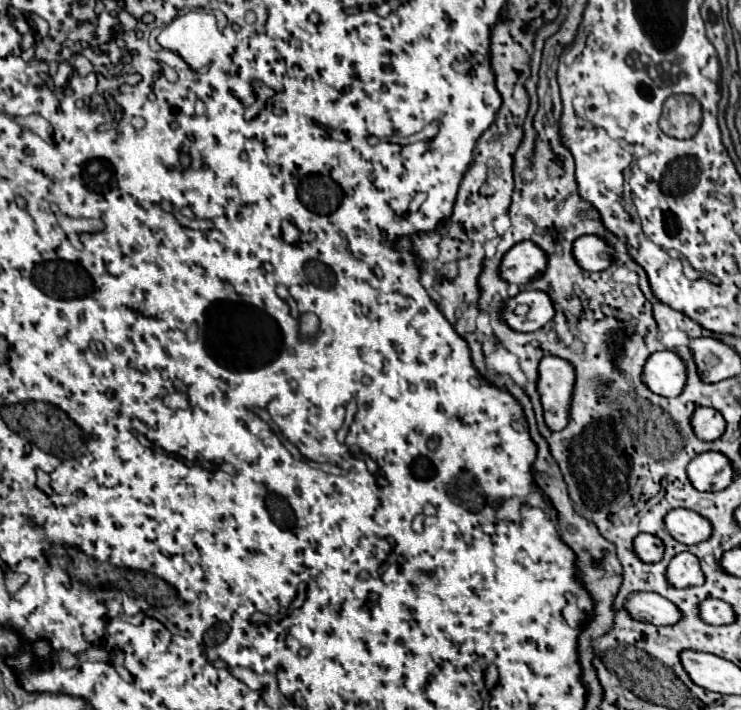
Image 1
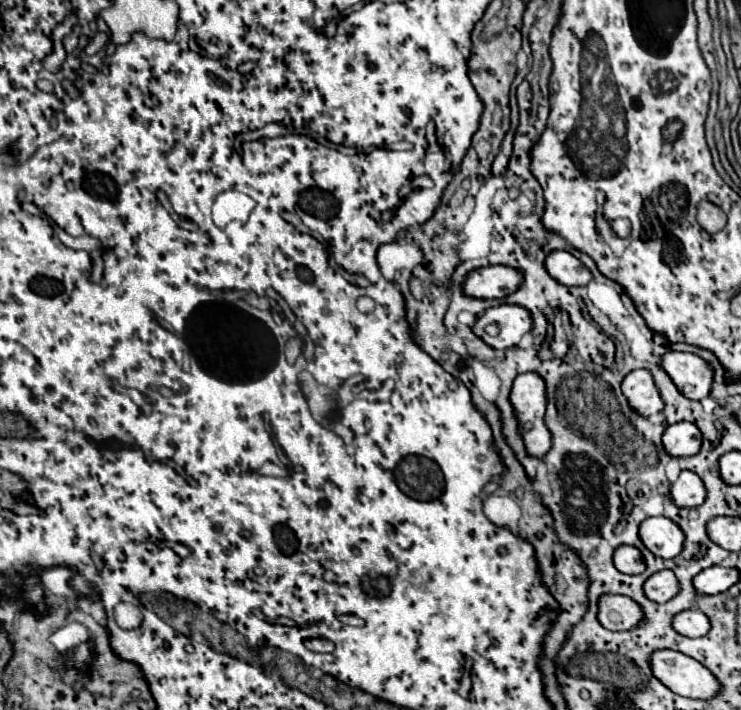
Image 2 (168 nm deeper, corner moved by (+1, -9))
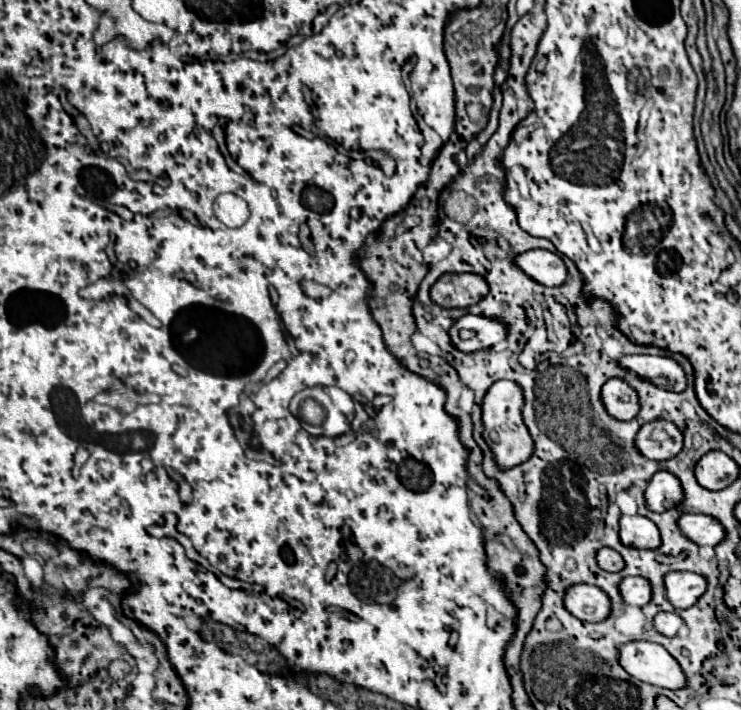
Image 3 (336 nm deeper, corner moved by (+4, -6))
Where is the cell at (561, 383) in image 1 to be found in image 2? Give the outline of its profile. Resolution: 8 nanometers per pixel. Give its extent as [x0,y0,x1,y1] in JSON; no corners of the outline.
[509,373,551,457]

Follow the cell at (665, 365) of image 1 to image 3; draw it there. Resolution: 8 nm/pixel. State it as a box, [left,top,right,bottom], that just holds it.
[602,378,640,420]

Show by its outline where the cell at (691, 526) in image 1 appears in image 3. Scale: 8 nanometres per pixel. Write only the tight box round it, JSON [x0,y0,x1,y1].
[620,516,662,550]

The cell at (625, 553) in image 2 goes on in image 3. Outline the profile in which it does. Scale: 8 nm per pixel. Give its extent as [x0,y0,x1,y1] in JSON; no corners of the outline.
[596,548,626,572]

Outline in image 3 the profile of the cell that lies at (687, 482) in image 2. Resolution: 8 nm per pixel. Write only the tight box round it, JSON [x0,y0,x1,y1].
[644,472,684,512]

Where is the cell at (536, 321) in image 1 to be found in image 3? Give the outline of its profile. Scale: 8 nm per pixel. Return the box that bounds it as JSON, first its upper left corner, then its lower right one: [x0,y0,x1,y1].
[450,314,508,352]

